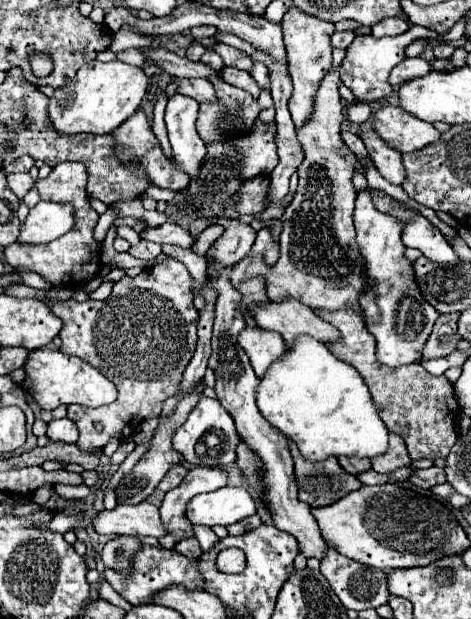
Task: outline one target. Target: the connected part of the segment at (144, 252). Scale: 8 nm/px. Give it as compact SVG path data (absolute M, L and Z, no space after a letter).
M140 240L140 244L138 244L138 246L132 246L128 252L130 252L134 258L140 258L140 260L154 260L162 250L160 250L160 246L154 244L154 242L142 242L142 240Z

